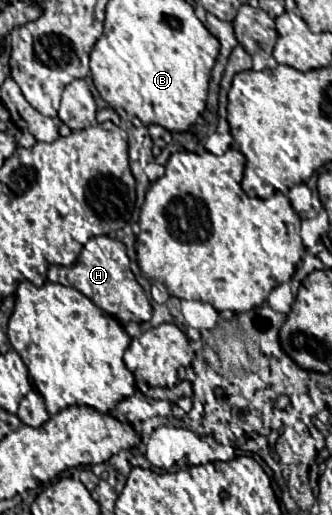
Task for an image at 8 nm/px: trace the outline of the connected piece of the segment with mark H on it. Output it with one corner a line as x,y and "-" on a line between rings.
107,235
92,237
79,255
79,260
71,266
51,266
49,268
49,280
73,286
79,292
83,292
89,300
93,300
103,312
117,318
121,324
127,322
147,322
151,318
151,304
147,300
145,290
135,280
129,258
125,254
125,246
121,241

